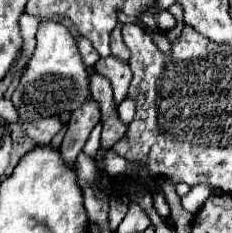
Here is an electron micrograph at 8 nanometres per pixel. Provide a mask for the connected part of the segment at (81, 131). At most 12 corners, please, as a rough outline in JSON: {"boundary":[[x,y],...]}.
{"boundary":[[92,97],[72,113],[60,151],[76,161],[102,113]]}

